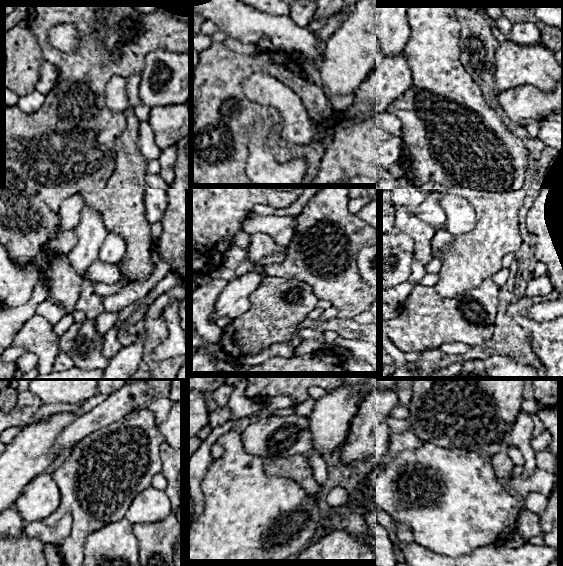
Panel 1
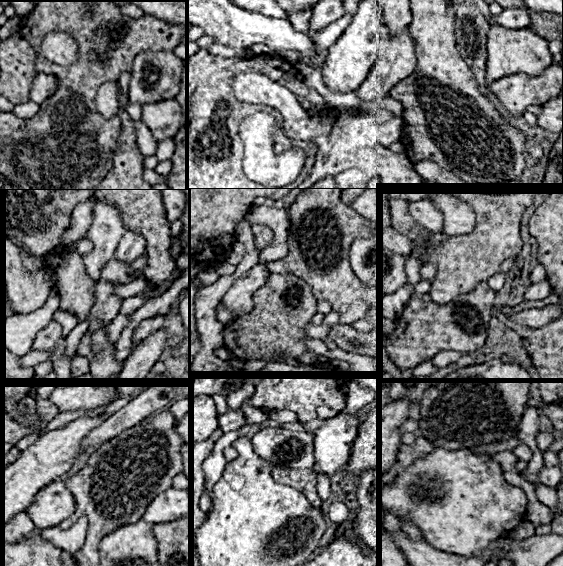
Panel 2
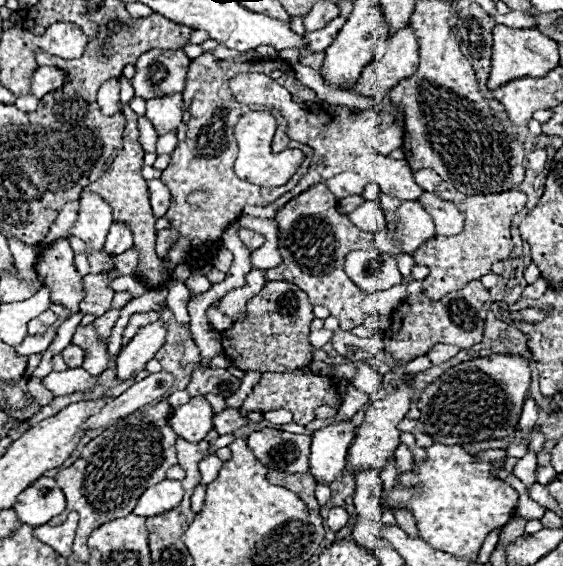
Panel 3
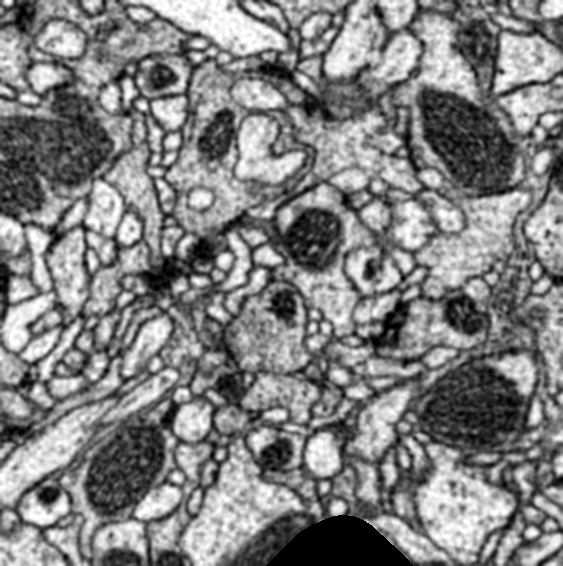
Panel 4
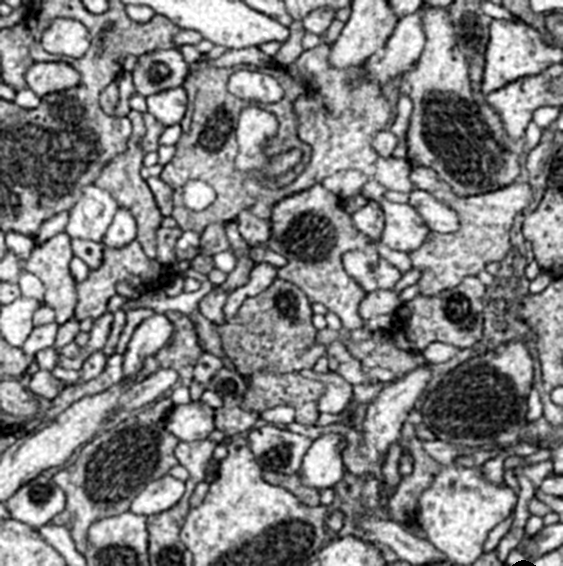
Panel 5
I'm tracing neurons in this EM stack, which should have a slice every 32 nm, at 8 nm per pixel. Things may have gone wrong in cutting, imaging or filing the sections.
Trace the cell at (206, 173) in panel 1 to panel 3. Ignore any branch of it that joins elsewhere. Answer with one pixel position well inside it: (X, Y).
(204, 161)

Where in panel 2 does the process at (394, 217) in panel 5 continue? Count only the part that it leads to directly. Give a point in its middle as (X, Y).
(424, 210)

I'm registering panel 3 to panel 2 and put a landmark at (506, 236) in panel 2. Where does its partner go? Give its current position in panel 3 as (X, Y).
(497, 239)

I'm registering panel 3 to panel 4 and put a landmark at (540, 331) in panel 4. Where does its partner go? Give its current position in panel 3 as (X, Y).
(534, 332)

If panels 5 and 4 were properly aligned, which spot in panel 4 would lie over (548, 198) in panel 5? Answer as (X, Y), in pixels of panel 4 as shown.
(551, 199)

